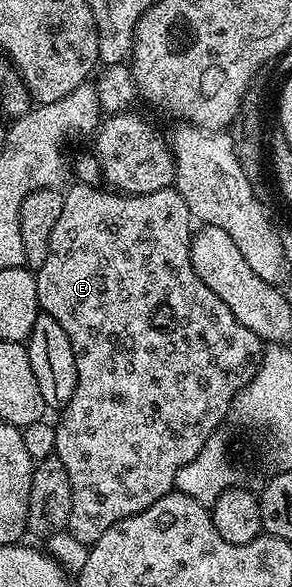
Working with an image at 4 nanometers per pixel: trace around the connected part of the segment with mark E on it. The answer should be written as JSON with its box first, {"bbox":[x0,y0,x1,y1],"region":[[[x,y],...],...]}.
{"bbox":[36,183,264,543],"region":[[[74,183],[70,190],[65,190],[64,208],[60,210],[60,219],[56,219],[56,227],[52,227],[48,255],[42,266],[36,270],[38,308],[56,319],[56,323],[60,323],[64,331],[68,331],[68,339],[72,343],[76,359],[76,387],[72,391],[72,399],[61,410],[62,418],[54,425],[54,456],[60,459],[60,463],[64,463],[64,471],[68,471],[68,483],[72,483],[72,515],[68,526],[70,536],[85,543],[98,541],[100,535],[108,531],[108,527],[152,507],[152,503],[171,493],[176,471],[192,463],[192,459],[200,455],[208,439],[215,436],[217,429],[214,428],[225,419],[226,412],[231,412],[234,398],[253,379],[264,352],[262,338],[236,319],[228,303],[224,303],[224,299],[220,299],[220,295],[216,295],[216,291],[212,291],[212,287],[208,287],[192,267],[192,218],[188,203],[184,203],[177,189],[171,187],[151,193],[127,195],[121,191],[102,188],[98,185]]]}

